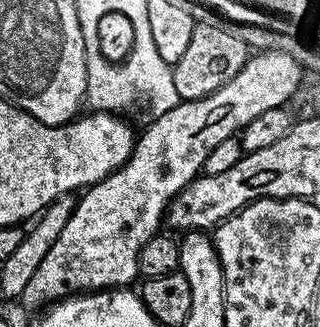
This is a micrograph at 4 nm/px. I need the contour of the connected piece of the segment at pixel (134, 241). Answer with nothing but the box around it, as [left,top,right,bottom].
[21,50,303,310]

